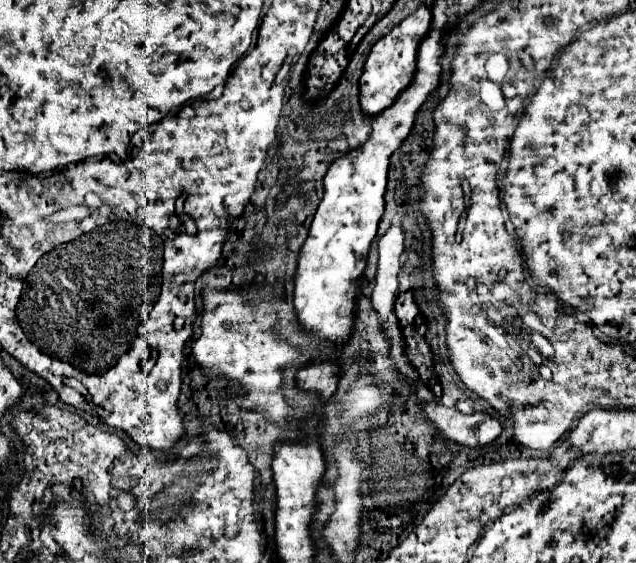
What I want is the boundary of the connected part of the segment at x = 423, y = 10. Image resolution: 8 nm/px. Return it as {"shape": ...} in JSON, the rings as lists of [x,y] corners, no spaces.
{"shape":[[[427,6],[417,8],[411,16],[407,16],[399,26],[395,26],[387,36],[383,36],[373,48],[365,62],[361,80],[359,80],[359,102],[361,110],[367,118],[377,116],[385,108],[395,102],[395,98],[411,84],[415,66],[417,66],[417,48],[421,38],[429,32],[431,26],[431,10]]]}

